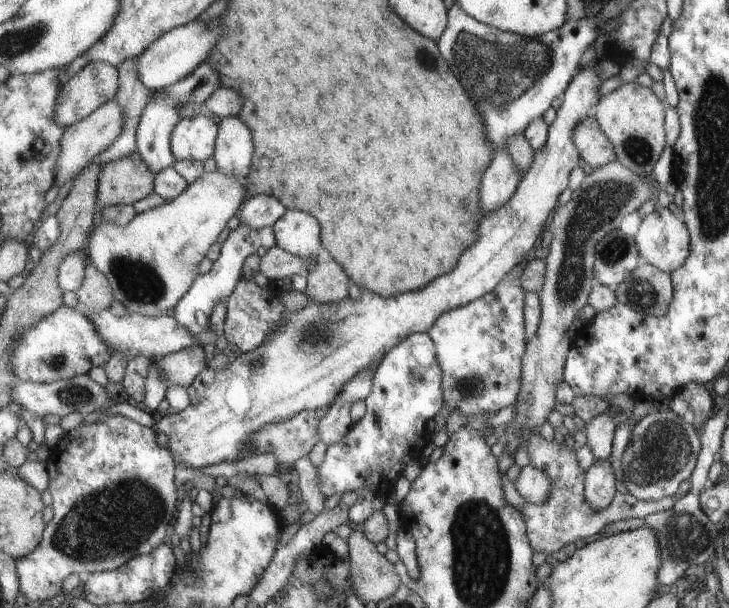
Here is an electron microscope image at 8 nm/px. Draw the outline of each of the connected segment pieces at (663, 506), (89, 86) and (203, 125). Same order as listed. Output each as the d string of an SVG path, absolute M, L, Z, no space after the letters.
M532 434L532 436L528 438L528 442L526 442L526 446L529 450L529 457L532 459L530 465L534 466L534 468L538 468L538 470L542 470L542 472L548 476L548 480L550 480L550 494L548 494L546 502L542 502L542 504L525 502L521 508L521 514L524 516L525 522L529 526L529 540L533 546L534 552L542 552L548 554L550 557L550 552L554 552L554 550L559 551L564 546L567 546L576 540L582 540L588 538L588 536L600 534L600 532L611 522L614 523L630 518L644 519L650 514L672 508L679 500L678 496L672 495L668 496L668 498L662 498L662 500L658 500L658 502L642 502L634 499L629 493L617 493L608 508L594 508L585 496L586 471L580 466L576 459L575 448L569 448L564 442L562 445L558 445L556 440L548 442L548 440L540 436L540 434Z
M90 62L63 84L61 97L57 99L56 120L58 124L69 127L93 114L106 102L113 101L120 89L120 72L106 62Z
M208 114L181 118L174 126L170 138L175 160L194 160L204 163L213 156L219 133L220 125L216 124Z

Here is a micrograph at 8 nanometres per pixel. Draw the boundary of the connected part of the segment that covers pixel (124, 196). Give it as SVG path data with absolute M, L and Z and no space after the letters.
M136 151L128 158L120 158L102 165L101 180L97 192L97 205L106 206L134 205L156 190L156 175L145 164L145 160Z

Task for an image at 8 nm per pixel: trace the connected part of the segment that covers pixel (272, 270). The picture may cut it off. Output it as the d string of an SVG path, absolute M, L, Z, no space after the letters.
M274 245L262 256L259 272L272 281L285 277L291 278L295 274L306 274L312 267L310 261L294 256L282 250L280 246Z

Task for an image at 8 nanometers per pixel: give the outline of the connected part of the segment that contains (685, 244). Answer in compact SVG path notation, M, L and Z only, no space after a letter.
M658 206L651 214L644 217L640 229L633 239L639 254L646 259L647 263L669 274L681 269L686 263L686 258L689 258L692 253L692 239L688 228L670 212L669 208Z

